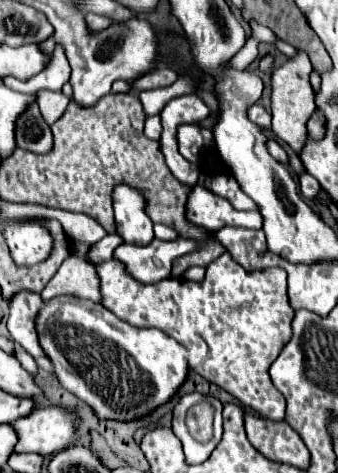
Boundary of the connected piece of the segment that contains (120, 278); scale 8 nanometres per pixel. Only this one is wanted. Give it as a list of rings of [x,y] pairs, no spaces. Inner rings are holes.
[[[229,253],[217,257],[205,269],[205,279],[195,283],[187,279],[163,279],[153,285],[141,285],[133,277],[125,273],[125,267],[111,259],[97,267],[101,277],[101,293],[103,293],[103,307],[113,311],[121,321],[135,325],[135,327],[155,327],[161,329],[165,335],[173,337],[187,349],[189,367],[205,377],[209,383],[225,389],[233,397],[237,397],[245,407],[255,409],[261,417],[271,421],[285,419],[285,397],[275,389],[269,379],[269,367],[277,359],[279,349],[287,345],[291,339],[291,321],[295,311],[287,299],[287,273],[279,267],[247,271],[239,263],[233,261]]]

